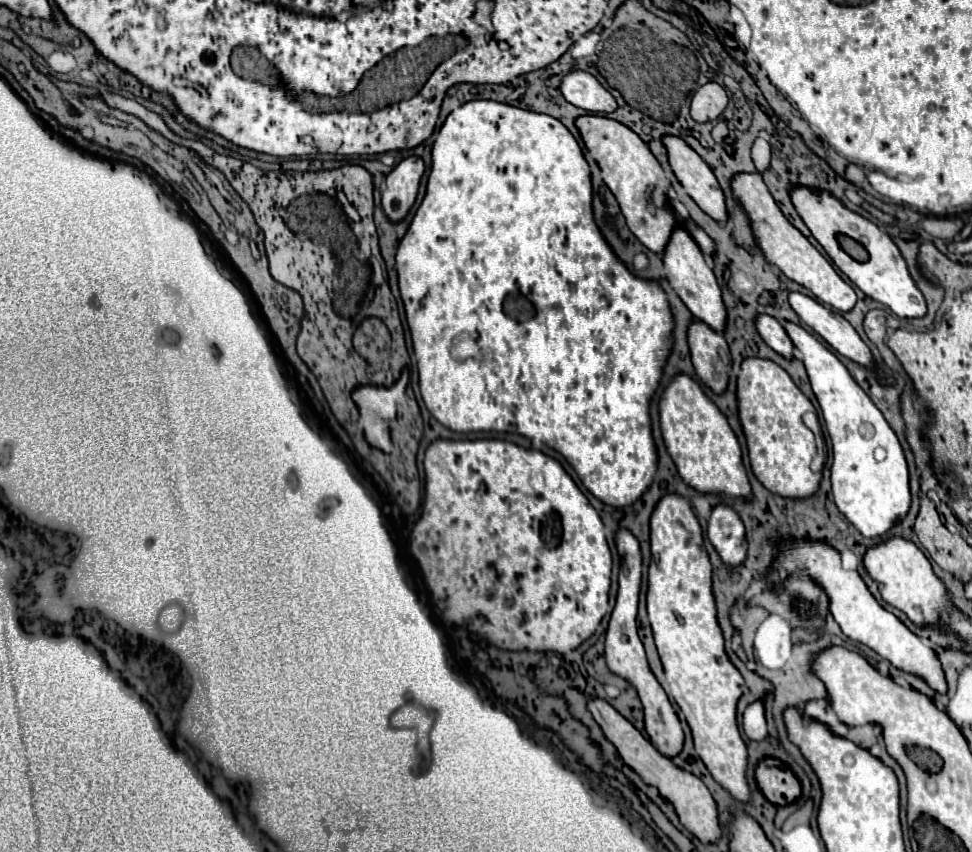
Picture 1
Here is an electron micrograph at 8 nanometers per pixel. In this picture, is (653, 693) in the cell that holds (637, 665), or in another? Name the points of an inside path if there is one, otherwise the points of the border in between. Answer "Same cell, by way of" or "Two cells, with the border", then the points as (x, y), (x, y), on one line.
Same cell, by way of (642, 682)

